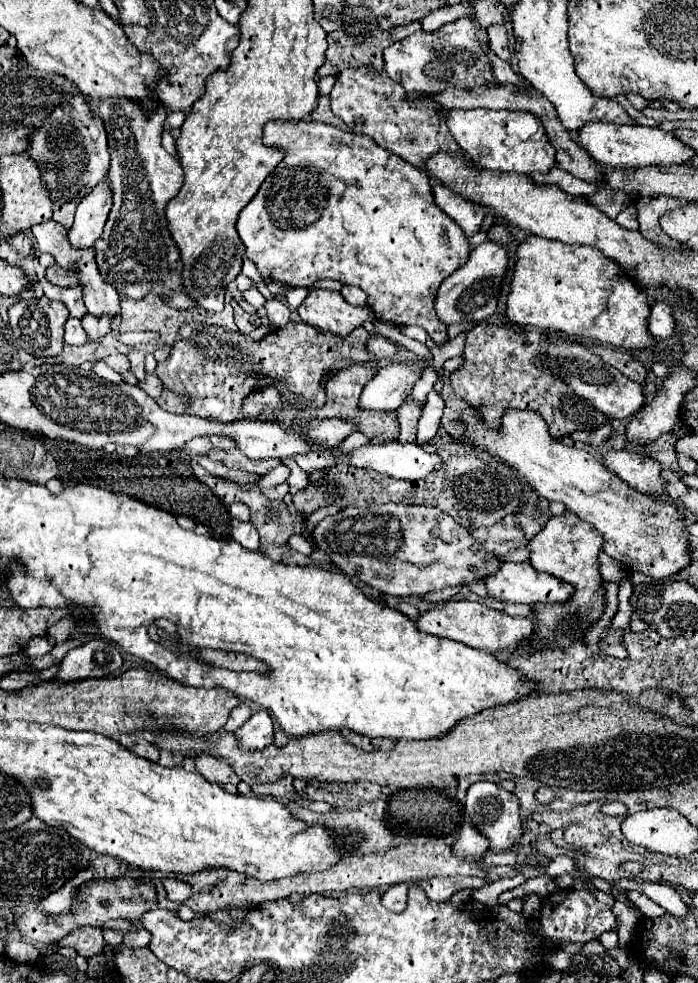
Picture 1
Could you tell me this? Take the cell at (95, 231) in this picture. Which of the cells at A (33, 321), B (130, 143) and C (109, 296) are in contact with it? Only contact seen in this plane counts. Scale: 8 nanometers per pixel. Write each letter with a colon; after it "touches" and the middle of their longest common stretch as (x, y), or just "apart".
A: apart
B: touches (109, 211)
C: touches (73, 245)

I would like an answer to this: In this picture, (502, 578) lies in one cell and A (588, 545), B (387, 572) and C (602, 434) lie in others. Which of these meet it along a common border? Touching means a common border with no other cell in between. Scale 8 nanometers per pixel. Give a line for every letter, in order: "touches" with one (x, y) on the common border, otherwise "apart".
A: touches (559, 580)
B: touches (494, 572)
C: apart

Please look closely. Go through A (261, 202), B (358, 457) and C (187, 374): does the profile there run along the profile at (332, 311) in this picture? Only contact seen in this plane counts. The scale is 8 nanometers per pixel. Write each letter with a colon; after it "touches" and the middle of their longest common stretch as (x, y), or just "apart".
A: touches (371, 310)
B: apart
C: touches (330, 332)

